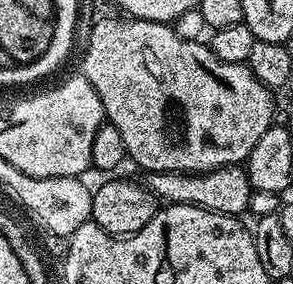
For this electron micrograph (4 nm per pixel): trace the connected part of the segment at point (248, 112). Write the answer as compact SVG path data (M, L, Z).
M126 16L103 17L91 29L91 34L87 37L87 50L83 53L83 69L81 76L97 91L97 95L103 104L104 118L113 127L117 127L117 132L121 134L121 140L125 142L125 151L128 158L143 168L147 173L160 173L161 171L173 171L174 173L208 173L214 169L220 169L226 165L243 165L247 160L249 151L253 151L257 139L265 135L265 131L276 120L275 101L272 90L261 84L253 75L253 71L248 69L246 64L225 63L217 59L217 55L211 49L210 44L202 40L190 41L181 39L170 24L162 21L140 21L138 19L128 19Z

